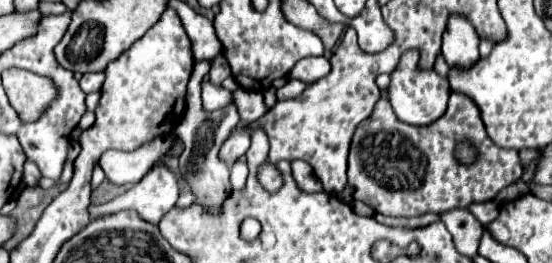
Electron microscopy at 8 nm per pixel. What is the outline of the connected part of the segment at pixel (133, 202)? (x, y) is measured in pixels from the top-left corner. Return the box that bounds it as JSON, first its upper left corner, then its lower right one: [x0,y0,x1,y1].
[88,166,179,224]

